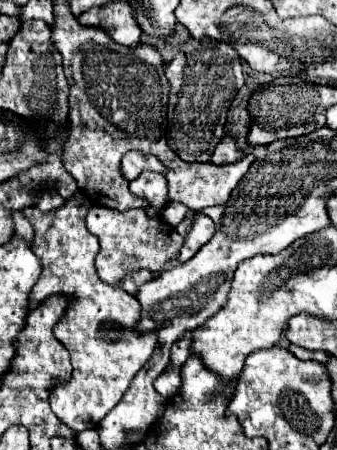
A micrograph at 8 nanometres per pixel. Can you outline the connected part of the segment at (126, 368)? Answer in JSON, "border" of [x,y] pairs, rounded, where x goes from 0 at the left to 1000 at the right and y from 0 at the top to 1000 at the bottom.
{"border":[[[220,431],[160,471],[119,471],[101,458],[65,467],[101,507],[89,538],[95,560],[125,578],[125,609],[89,653],[89,689],[113,684],[136,662],[178,653],[202,662],[190,702],[160,724],[160,747],[190,764],[214,796],[214,840],[166,858],[148,876],[148,902],[166,924],[208,951],[243,960],[291,951],[297,933],[356,893],[404,827],[439,804],[469,769],[457,738],[404,738],[392,724],[415,707],[415,676],[362,640],[326,636],[285,609],[279,573],[297,556],[291,529],[255,507],[255,471],[267,449],[249,431]]]}

